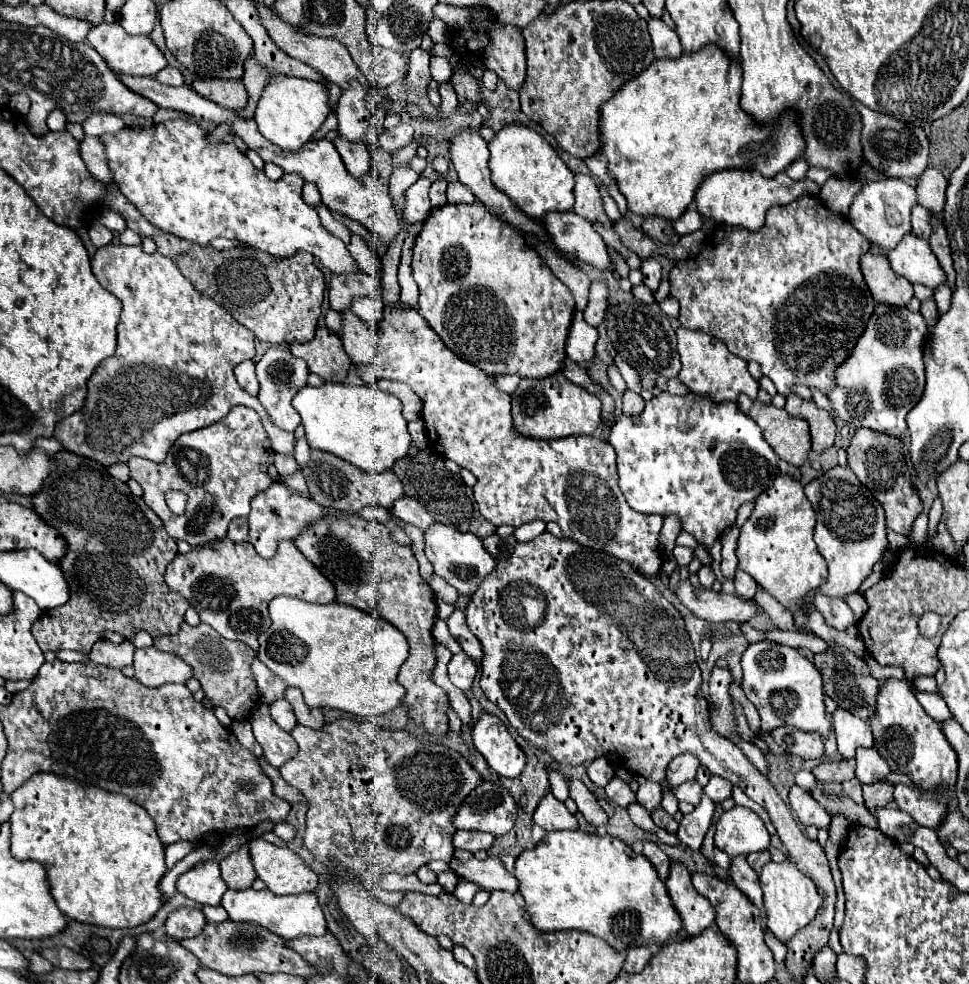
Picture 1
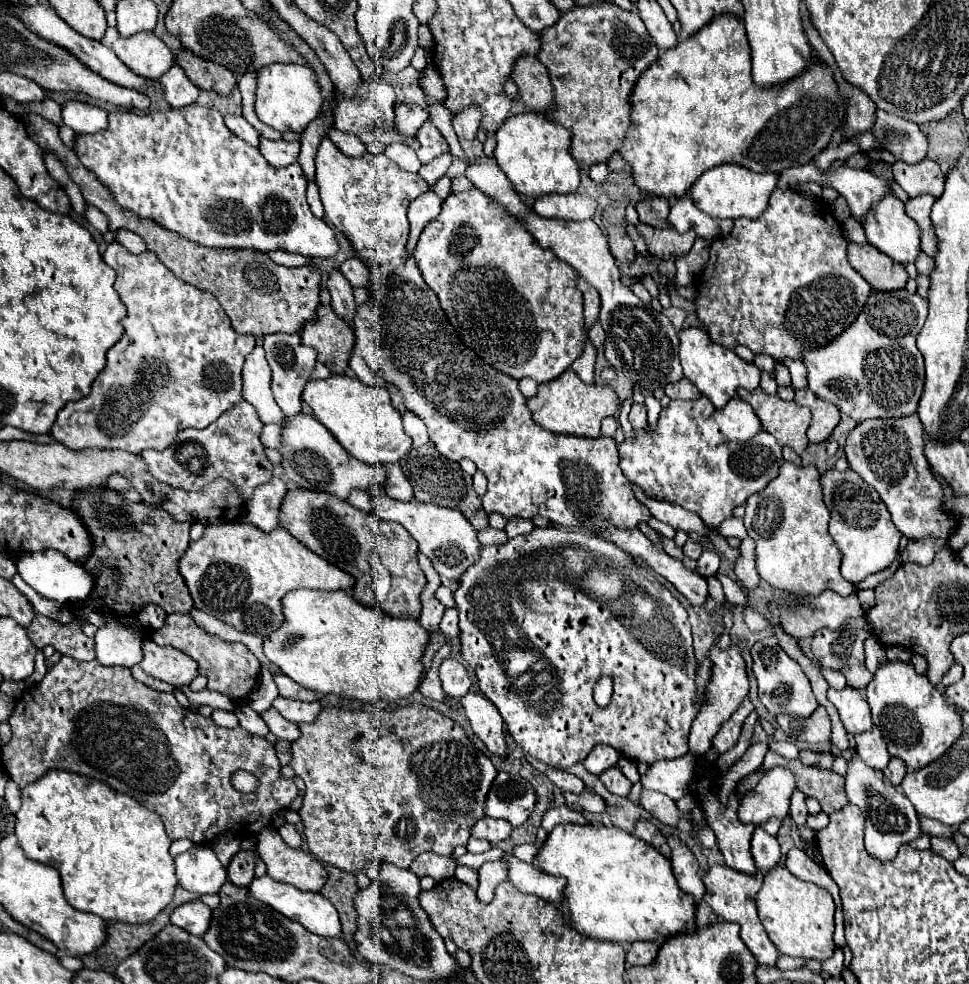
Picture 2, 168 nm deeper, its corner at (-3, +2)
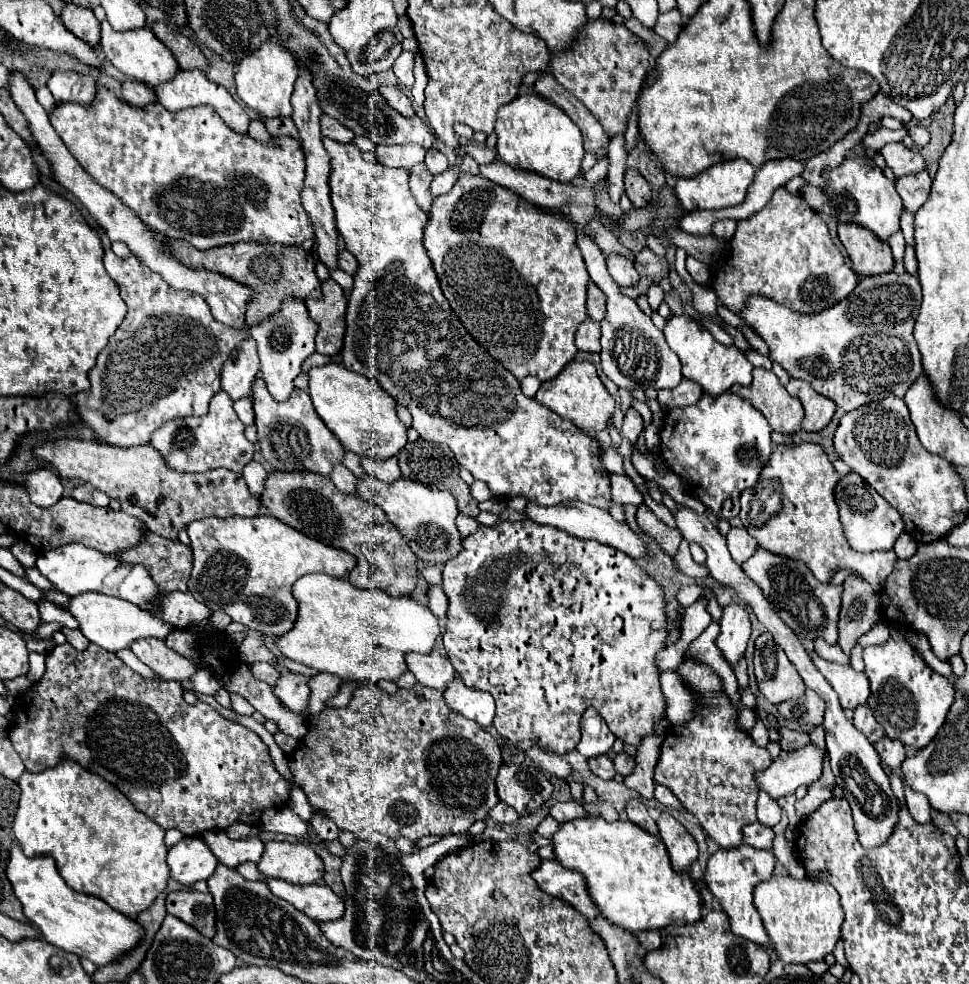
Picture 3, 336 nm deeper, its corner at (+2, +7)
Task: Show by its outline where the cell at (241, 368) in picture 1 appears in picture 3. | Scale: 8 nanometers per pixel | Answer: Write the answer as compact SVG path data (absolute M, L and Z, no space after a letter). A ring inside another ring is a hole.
M246 337L242 345L230 353L230 359L222 365L222 389L236 401L240 397L252 397L252 383L260 371L260 359L256 353L256 343Z

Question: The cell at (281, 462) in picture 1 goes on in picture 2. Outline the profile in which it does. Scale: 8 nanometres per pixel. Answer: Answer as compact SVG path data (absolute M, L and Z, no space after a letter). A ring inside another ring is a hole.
M265 424L263 426L263 432L261 432L261 440L267 448L273 448L273 450L279 450L281 448L281 430L279 426L273 426L273 424Z

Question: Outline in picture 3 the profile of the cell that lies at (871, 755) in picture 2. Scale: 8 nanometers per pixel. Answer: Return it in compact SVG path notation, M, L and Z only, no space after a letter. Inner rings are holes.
M868 705L856 707L856 709L854 709L854 719L852 719L852 721L854 721L854 727L860 729L860 731L870 739L870 743L876 743L876 741L884 735L882 725L874 719L872 709L870 709Z

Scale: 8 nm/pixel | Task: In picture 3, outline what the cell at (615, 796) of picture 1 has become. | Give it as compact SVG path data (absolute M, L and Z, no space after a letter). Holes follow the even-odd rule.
M598 755L594 759L588 759L588 763L590 763L590 769L594 775L598 775L602 779L614 779L616 769L614 769L614 763L608 755Z

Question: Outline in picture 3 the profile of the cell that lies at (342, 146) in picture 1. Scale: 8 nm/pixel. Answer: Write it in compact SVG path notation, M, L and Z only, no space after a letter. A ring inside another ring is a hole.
M322 115L320 123L322 123L322 135L324 137L330 137L330 139L340 141L340 143L354 141L354 131L350 131L348 127L342 127L342 123L338 123L336 119L330 119L328 115Z

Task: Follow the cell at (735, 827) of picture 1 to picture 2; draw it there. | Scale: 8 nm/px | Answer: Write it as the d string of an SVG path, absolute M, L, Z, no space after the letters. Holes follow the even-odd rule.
M785 768L765 772L761 782L739 800L737 816L745 824L763 826L771 817L783 820L789 812L789 798L795 790L795 778Z

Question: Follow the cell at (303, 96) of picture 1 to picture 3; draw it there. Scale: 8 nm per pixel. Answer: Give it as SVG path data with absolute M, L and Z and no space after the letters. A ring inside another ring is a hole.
M266 41L258 51L250 53L246 59L240 61L236 71L238 97L250 109L258 111L262 117L290 117L292 115L290 97L296 79L298 79L298 65L296 59L290 55L290 51L274 45L272 41Z

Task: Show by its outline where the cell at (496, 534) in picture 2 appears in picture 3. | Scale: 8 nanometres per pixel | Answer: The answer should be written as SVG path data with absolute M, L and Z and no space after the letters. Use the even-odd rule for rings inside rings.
M458 515L456 526L462 537L468 537L468 535L472 535L478 529L478 521L472 519L472 517L466 517L466 515Z

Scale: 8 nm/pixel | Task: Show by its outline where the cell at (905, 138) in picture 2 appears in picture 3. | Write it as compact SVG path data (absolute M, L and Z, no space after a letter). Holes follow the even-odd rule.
M922 125L910 127L908 135L912 137L912 141L916 143L916 147L918 147L918 149L920 149L920 147L924 147L924 145L930 141L930 133L928 133L928 129L926 129L926 127L922 127Z

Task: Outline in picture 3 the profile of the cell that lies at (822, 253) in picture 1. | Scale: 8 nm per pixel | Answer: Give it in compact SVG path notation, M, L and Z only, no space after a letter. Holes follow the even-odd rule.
M784 189L774 191L762 211L738 221L736 233L730 239L730 257L718 263L712 277L712 289L732 313L738 313L744 307L746 297L754 293L774 299L798 313L820 313L850 295L856 283L858 275L846 265L840 249L832 243L826 223L806 205L800 195L790 195Z

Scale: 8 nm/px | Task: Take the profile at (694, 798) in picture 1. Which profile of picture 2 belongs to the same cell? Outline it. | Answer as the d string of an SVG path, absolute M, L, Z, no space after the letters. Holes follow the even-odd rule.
M685 754L675 760L659 760L651 764L647 774L641 776L641 784L647 790L661 792L671 800L681 800L691 794L691 780L695 778L695 758Z

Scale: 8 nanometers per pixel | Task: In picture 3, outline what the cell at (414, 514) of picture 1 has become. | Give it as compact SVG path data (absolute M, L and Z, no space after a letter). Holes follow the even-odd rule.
M364 457L362 459L362 467L366 469L366 473L378 477L384 483L392 483L392 481L396 481L402 475L400 469L398 469L396 457L386 459L386 461L382 461L378 457Z

